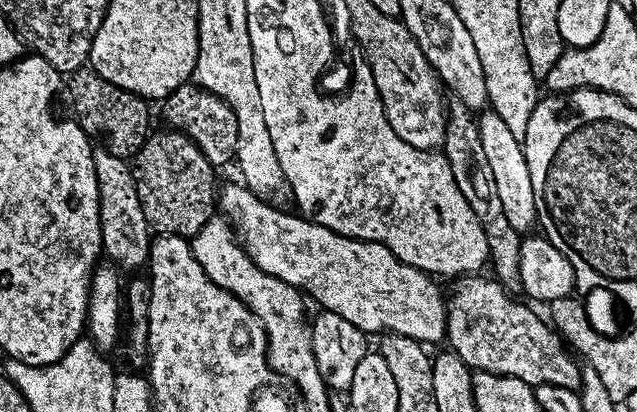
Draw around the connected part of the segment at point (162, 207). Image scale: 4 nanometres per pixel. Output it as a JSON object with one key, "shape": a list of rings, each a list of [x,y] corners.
{"shape":[[[170,128],[156,129],[148,133],[143,147],[136,152],[133,159],[137,196],[141,196],[141,212],[145,212],[145,220],[156,235],[176,234],[188,240],[194,238],[205,223],[210,222],[217,210],[217,181],[215,182],[216,167],[205,160],[205,156],[189,136],[180,130]]]}

